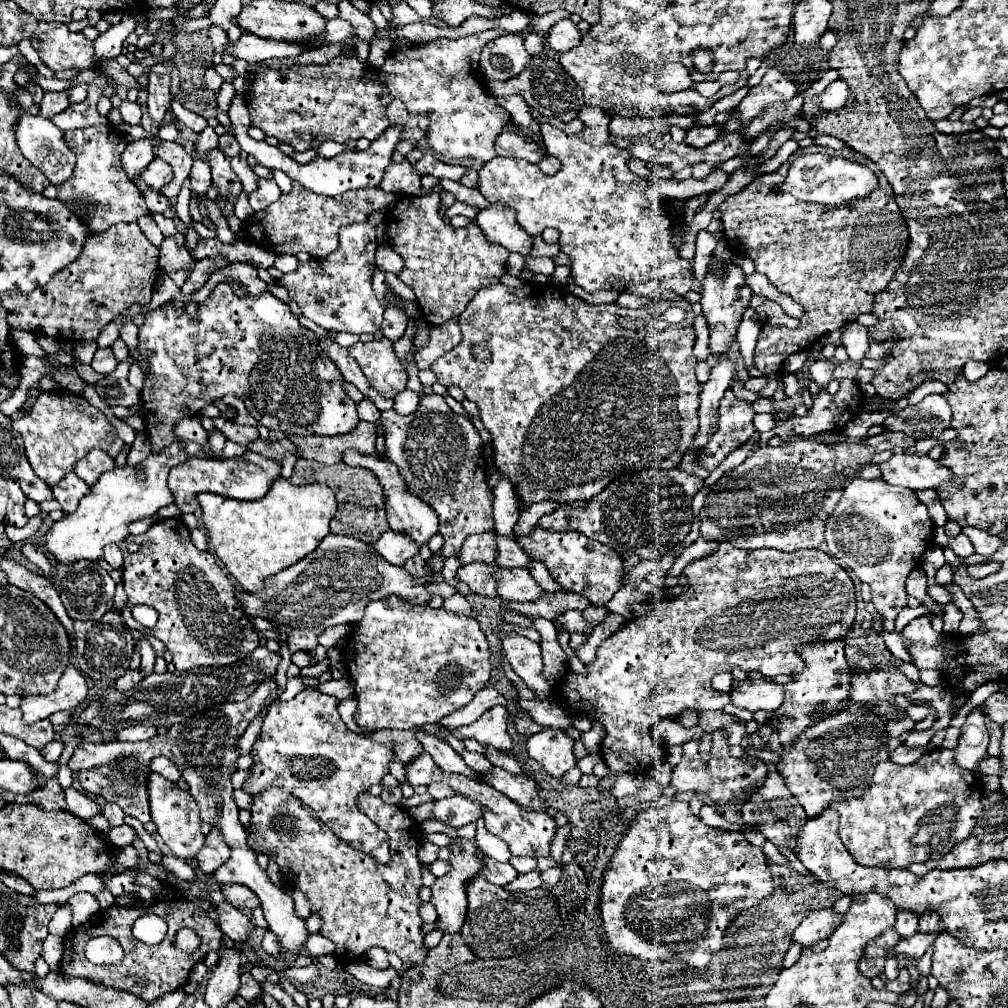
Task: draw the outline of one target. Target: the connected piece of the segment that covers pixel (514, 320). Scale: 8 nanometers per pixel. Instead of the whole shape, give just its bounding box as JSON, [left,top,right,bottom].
[430,284,700,512]

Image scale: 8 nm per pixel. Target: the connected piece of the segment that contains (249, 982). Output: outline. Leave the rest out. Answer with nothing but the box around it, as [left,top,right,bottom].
[240,974,260,1002]

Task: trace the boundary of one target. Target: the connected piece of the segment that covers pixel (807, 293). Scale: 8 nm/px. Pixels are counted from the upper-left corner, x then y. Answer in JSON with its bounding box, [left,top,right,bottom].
[718,162,908,374]

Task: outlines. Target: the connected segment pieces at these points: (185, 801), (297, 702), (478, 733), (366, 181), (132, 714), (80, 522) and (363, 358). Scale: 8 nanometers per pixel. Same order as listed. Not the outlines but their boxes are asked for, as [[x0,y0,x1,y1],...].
[[148,772,206,860],[242,688,394,864],[452,706,512,750],[228,98,404,196],[58,646,280,790],[44,440,206,566],[348,340,408,398]]

